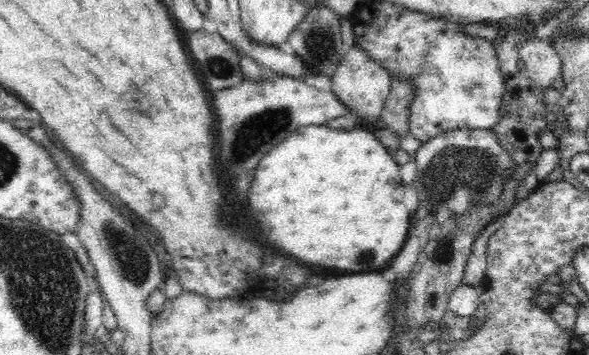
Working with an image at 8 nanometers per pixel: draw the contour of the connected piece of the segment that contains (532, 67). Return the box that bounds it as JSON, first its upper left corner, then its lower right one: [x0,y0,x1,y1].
[518,37,560,88]

